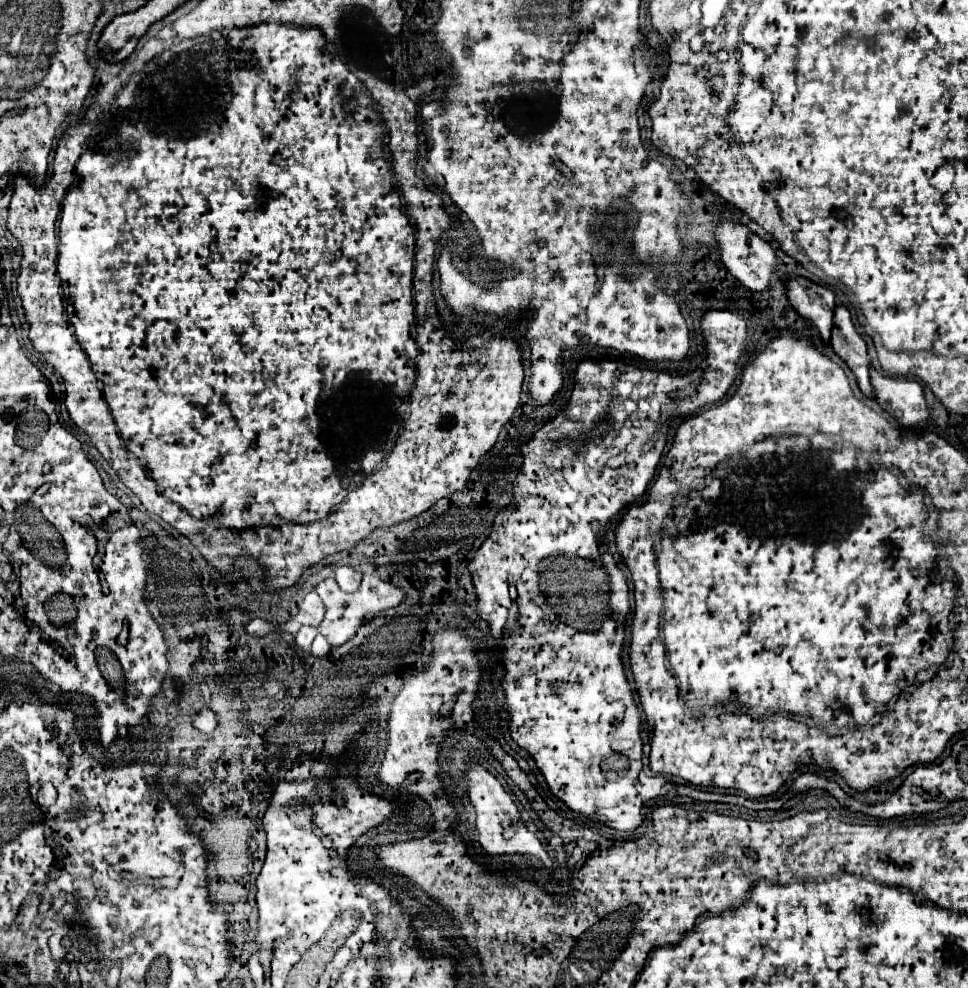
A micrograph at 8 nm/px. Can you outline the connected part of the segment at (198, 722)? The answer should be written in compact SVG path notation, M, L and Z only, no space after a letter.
M208 707L200 709L198 715L194 717L194 727L198 731L202 731L202 733L212 733L214 727L216 727L216 713L212 709L208 709Z

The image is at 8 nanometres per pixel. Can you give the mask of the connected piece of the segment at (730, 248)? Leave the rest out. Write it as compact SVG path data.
M722 221L716 229L716 239L722 251L722 261L726 265L726 269L752 293L762 293L770 287L770 275L776 273L778 269L778 257L776 251L762 241L760 237L752 235L748 231L748 227L744 225L734 225L732 221Z

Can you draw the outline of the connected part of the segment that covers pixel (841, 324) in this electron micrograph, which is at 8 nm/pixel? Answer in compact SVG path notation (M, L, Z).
M838 305L834 313L834 329L832 329L832 339L830 345L838 357L846 361L846 365L854 371L860 391L874 399L874 387L870 383L870 361L866 353L866 341L858 335L858 331L852 325L850 313L846 307Z

